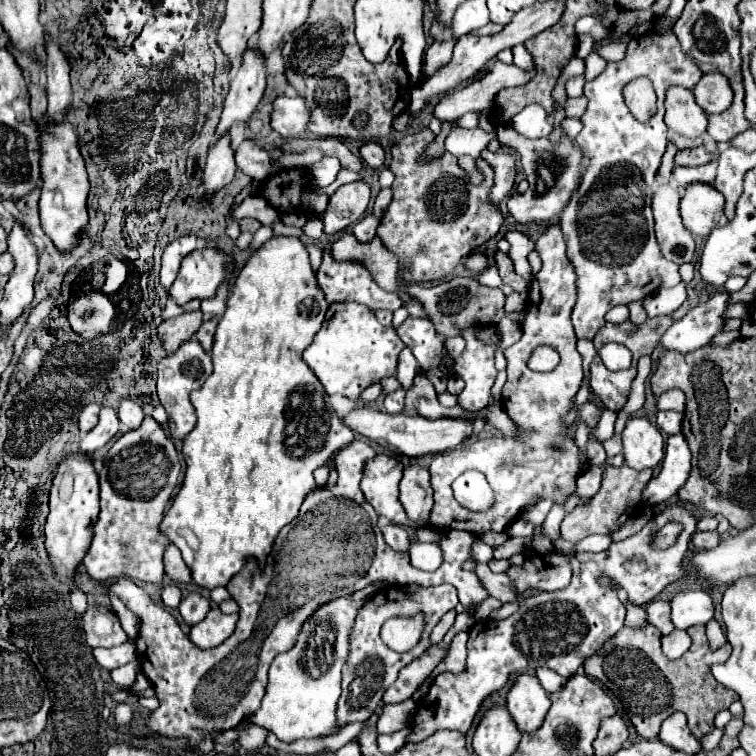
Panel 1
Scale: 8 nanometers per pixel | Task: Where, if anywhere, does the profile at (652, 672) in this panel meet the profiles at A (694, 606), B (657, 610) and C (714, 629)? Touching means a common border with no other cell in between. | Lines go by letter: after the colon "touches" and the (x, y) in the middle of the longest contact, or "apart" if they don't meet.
A: touches (695, 625)
B: touches (655, 627)
C: touches (709, 642)

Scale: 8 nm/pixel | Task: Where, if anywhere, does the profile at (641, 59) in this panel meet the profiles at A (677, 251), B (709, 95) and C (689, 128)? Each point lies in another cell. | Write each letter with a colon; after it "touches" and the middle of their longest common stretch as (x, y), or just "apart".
A: touches (654, 232)
B: touches (698, 81)
C: touches (664, 99)

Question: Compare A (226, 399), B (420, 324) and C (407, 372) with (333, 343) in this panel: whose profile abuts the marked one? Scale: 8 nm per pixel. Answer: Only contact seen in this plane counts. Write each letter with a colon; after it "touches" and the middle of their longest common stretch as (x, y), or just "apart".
A: touches (305, 360)
B: touches (399, 337)
C: touches (397, 360)

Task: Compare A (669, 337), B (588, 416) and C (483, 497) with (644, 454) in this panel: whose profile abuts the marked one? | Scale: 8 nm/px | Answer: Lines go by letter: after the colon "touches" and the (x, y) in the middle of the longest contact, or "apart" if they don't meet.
A: apart
B: apart
C: apart

